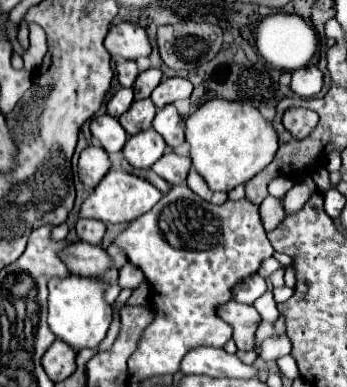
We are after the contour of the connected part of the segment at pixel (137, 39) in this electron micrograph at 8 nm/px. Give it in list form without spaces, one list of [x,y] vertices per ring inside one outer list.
[[[121,22],[111,26],[103,44],[113,58],[137,60],[141,56],[149,56],[151,52],[147,32],[131,22]]]

